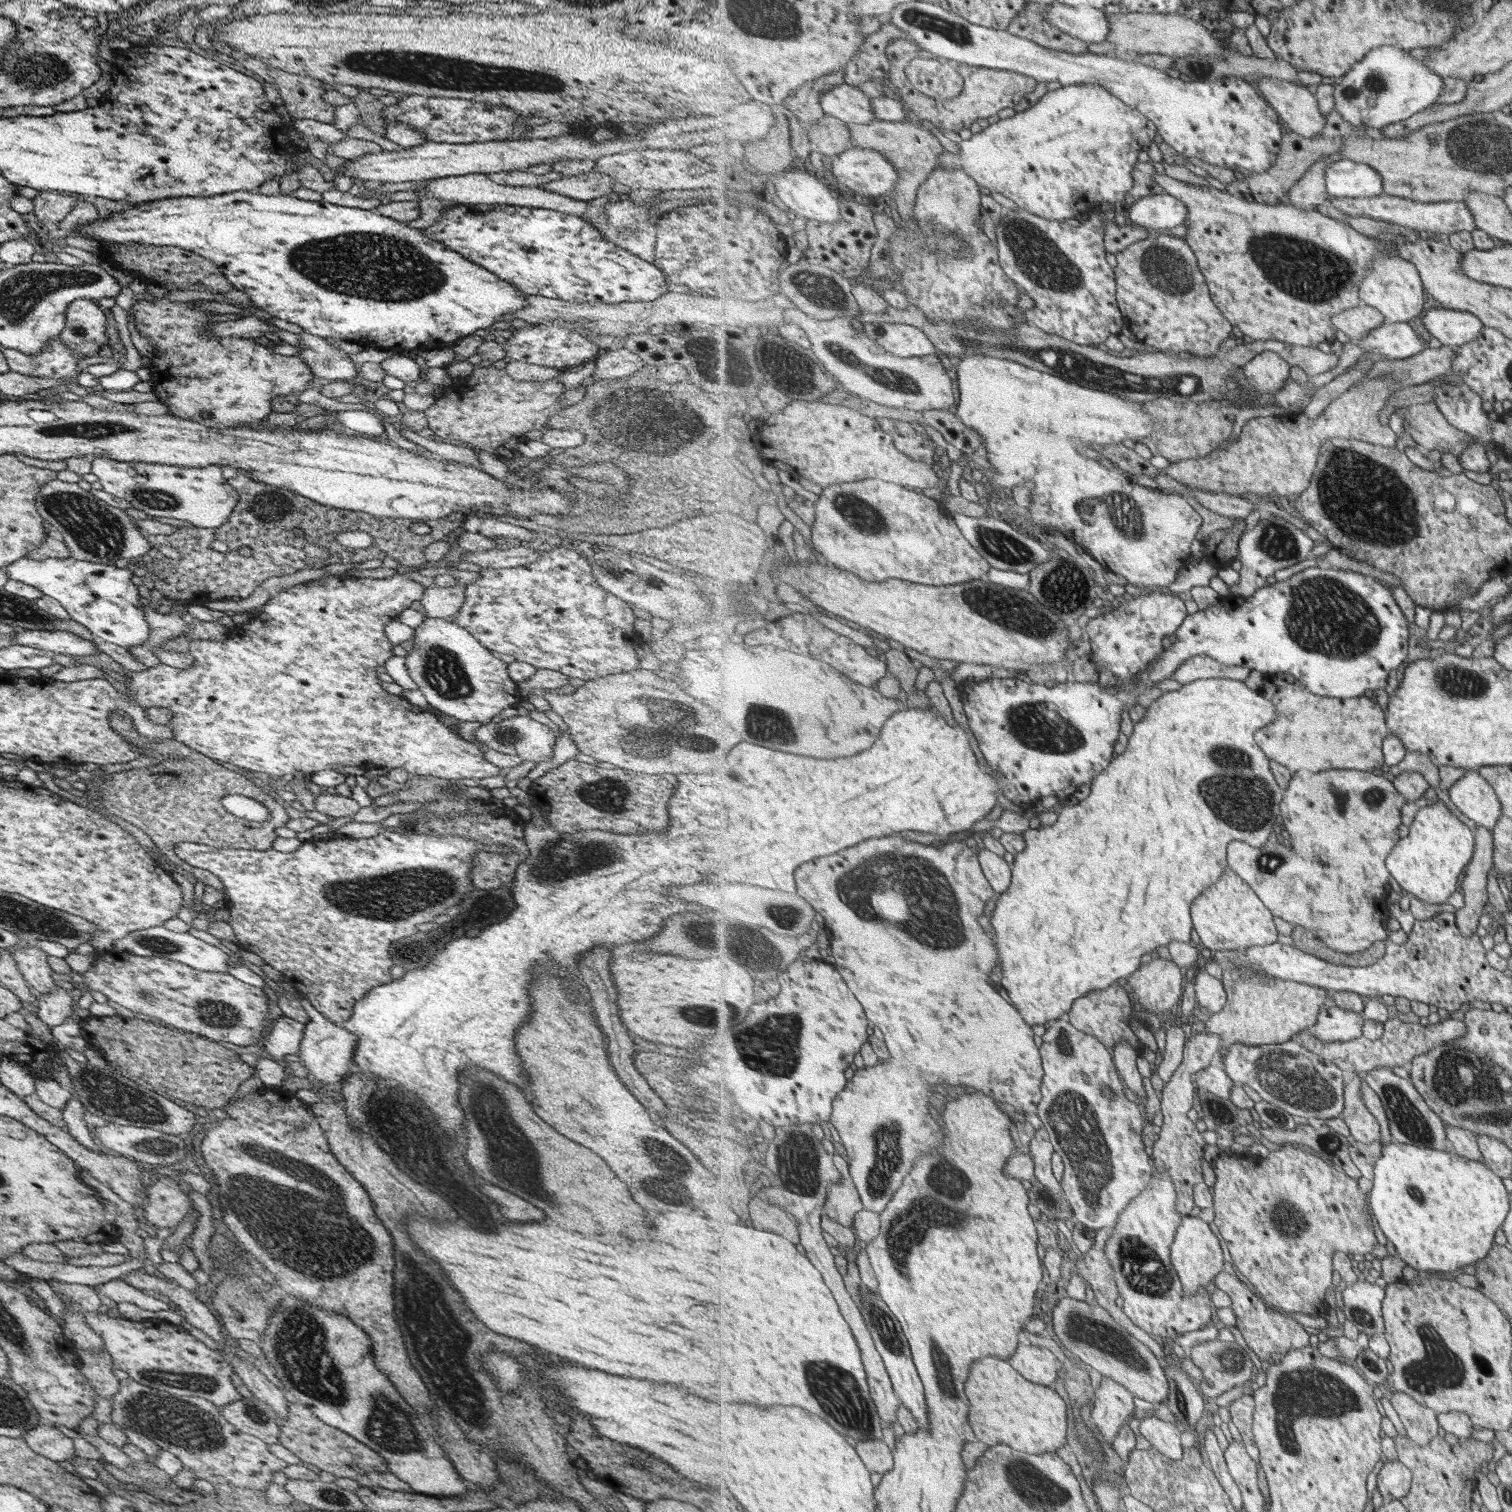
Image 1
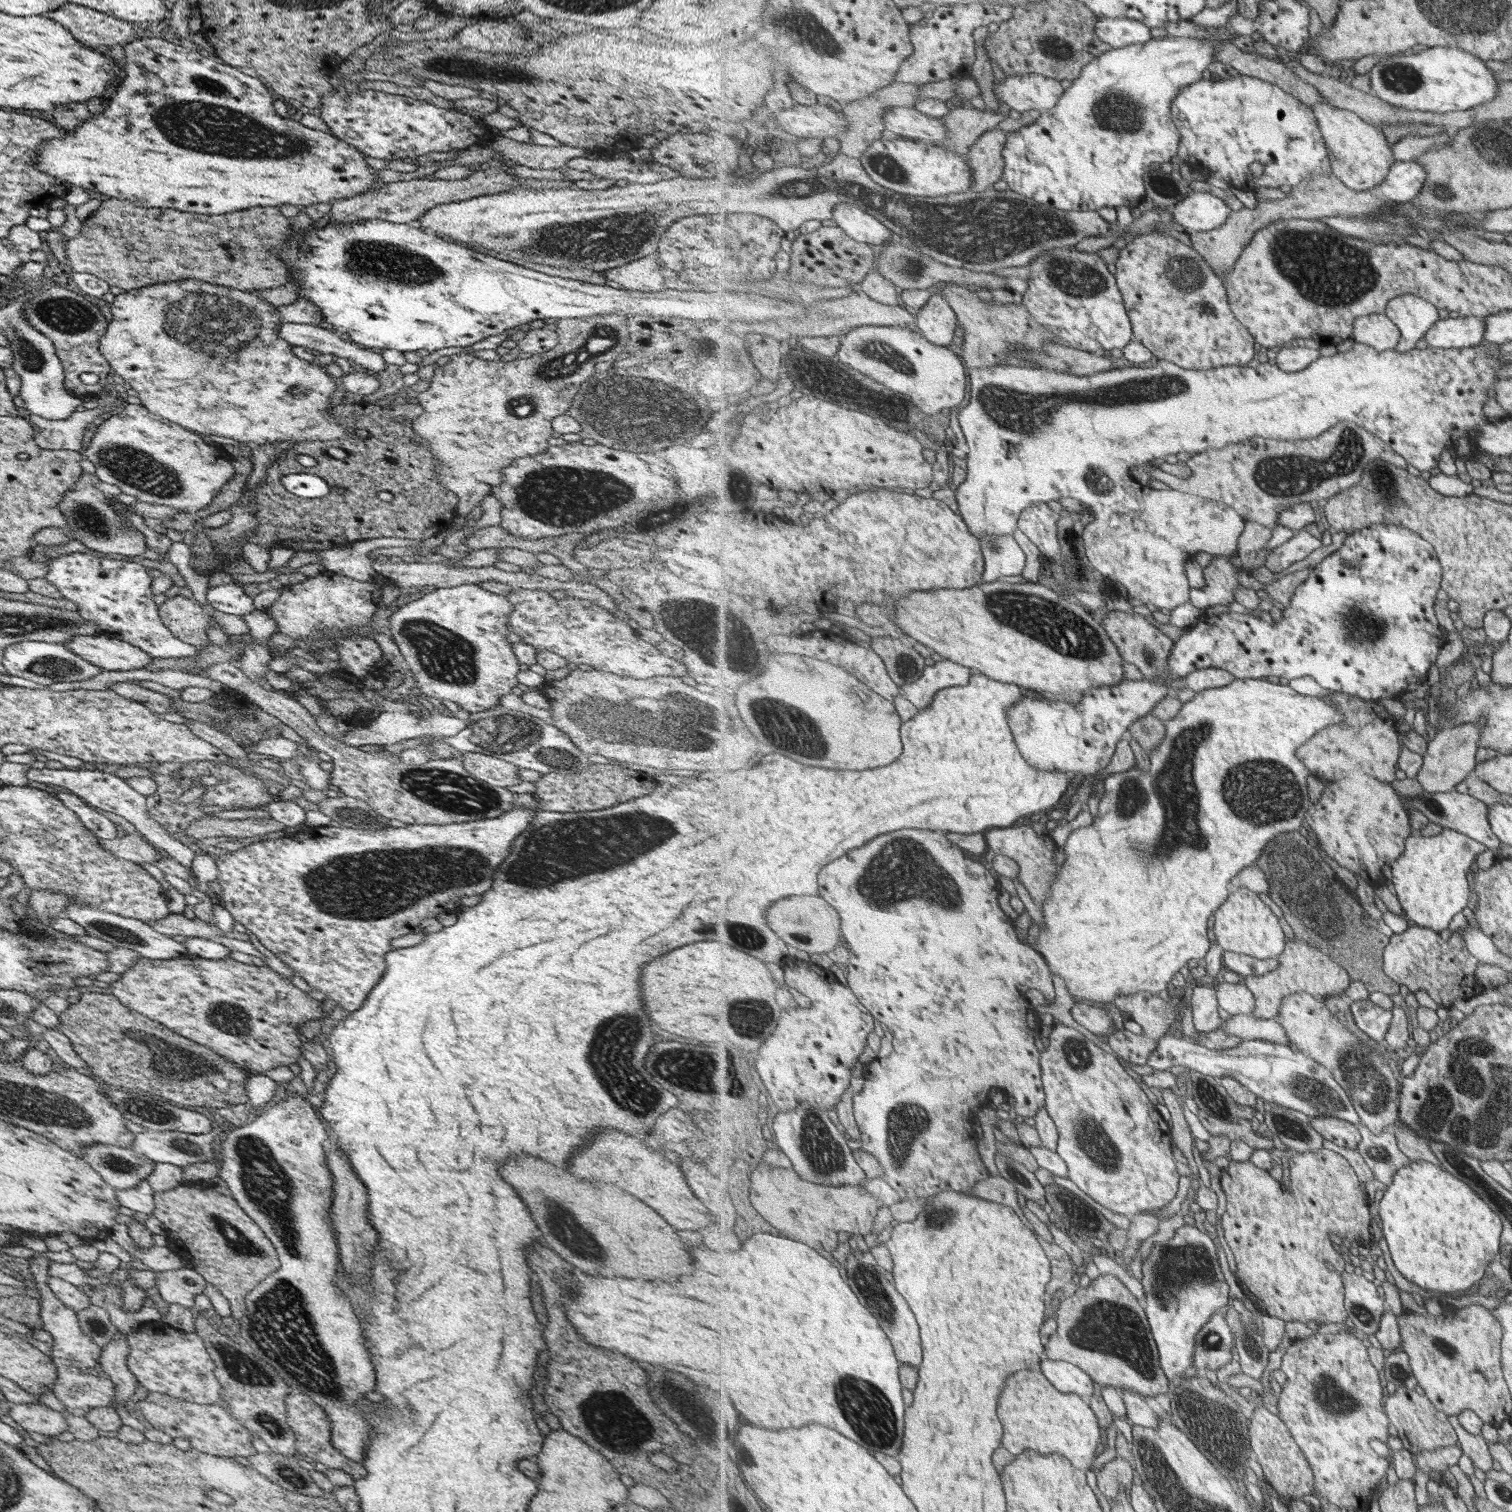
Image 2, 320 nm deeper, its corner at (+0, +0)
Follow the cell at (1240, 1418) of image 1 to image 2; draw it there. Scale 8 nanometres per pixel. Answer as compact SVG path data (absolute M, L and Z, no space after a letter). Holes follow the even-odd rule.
M1258 1406L1250 1415L1251 1444L1259 1456L1259 1463L1263 1464L1265 1474L1271 1485L1286 1500L1303 1500L1303 1496L1314 1494L1316 1490L1314 1470L1311 1463L1301 1452L1299 1444L1293 1438L1288 1424L1278 1415L1272 1414L1262 1406Z

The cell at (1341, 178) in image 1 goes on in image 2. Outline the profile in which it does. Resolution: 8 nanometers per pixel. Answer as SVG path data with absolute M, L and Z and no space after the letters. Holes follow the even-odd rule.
M1396 161L1377 190L1388 201L1407 204L1418 197L1427 179L1427 169L1419 161Z

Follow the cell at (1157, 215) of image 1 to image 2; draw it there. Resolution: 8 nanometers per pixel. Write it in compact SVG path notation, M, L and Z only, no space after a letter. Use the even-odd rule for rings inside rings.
M1191 192L1185 200L1175 204L1171 211L1172 220L1191 232L1221 228L1233 210L1225 200L1210 192Z

